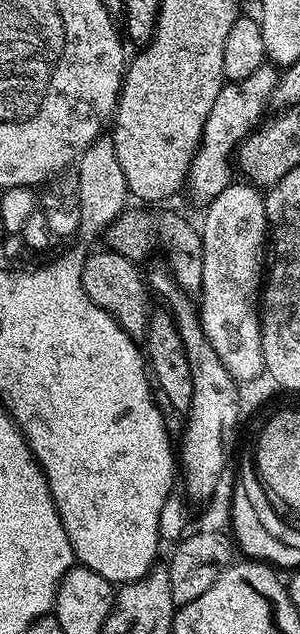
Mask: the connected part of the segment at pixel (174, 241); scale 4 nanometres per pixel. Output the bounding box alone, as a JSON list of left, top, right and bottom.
[105,208,202,295]

